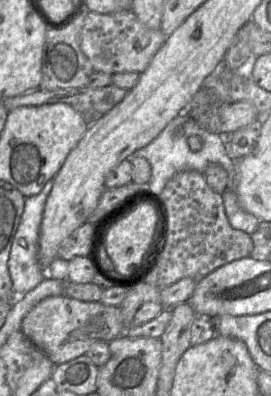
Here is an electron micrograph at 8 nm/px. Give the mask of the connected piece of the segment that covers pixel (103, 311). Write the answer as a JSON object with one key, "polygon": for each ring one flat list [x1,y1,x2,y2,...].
{"polygon":[[67,295,49,296,36,304,23,318,21,323,23,334,30,342,44,352,54,365,60,365,79,356,86,355,90,346,98,341,110,342,125,334,126,327,118,306,110,306,99,302,85,302]]}

